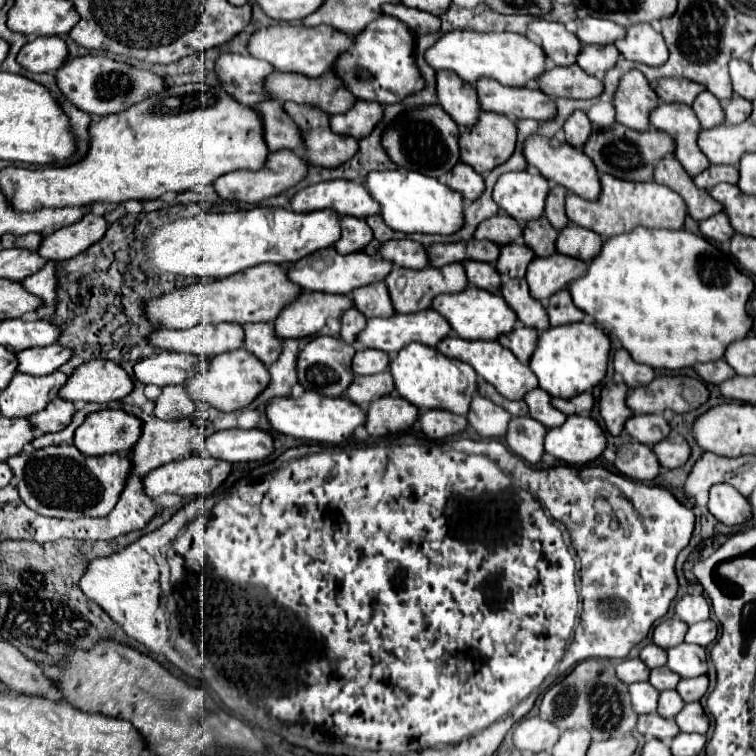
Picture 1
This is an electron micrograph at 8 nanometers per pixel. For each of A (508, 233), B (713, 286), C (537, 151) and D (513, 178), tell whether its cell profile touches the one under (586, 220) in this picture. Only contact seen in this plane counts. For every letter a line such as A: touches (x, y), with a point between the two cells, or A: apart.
A: apart
B: touches (647, 227)
C: touches (590, 199)
D: apart

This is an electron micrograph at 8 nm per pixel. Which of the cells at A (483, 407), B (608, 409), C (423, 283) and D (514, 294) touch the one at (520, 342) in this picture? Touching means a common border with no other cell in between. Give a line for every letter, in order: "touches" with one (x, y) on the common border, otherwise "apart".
A: apart
B: apart
C: apart
D: touches (529, 327)

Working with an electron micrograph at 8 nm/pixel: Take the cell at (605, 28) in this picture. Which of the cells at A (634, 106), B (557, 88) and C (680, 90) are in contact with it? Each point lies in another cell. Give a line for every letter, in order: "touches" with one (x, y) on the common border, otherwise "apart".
A: apart
B: apart
C: apart

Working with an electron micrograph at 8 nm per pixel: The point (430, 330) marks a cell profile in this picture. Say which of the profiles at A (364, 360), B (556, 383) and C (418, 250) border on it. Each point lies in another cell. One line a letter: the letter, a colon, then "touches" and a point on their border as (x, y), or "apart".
A: touches (381, 351)
B: apart
C: apart

